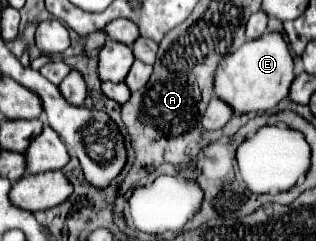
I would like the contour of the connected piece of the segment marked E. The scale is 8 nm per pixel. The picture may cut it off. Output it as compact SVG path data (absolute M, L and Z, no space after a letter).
M267 31L259 39L241 45L235 53L227 55L219 63L215 73L215 95L229 103L235 109L235 113L271 111L273 107L277 107L281 99L289 95L293 79L293 55L283 33Z

